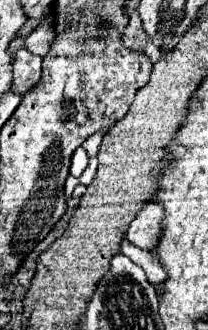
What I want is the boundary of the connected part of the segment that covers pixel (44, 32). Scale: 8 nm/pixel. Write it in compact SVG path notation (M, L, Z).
M43 22L43 26L39 30L35 30L31 36L25 38L25 48L35 54L35 56L47 56L51 44L55 40L55 28L51 22Z

